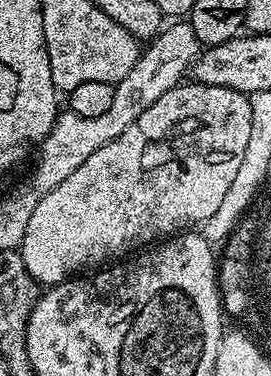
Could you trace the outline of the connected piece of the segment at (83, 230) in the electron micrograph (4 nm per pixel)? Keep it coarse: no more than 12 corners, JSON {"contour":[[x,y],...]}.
{"contour":[[181,83],[36,202],[40,286],[203,226],[249,94]]}

